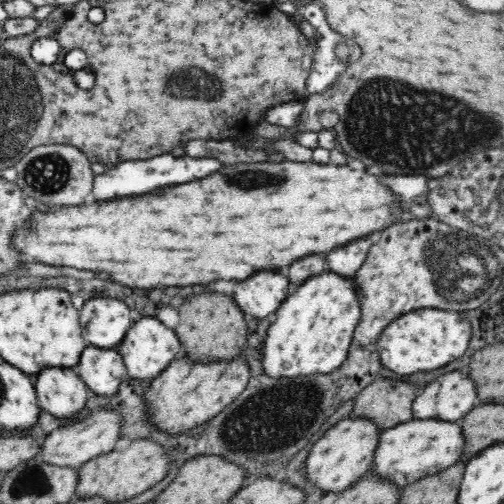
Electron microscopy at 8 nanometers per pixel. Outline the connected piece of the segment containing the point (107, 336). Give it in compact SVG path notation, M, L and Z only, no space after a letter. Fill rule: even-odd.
M88 300L80 310L80 324L86 330L87 345L112 349L120 345L133 322L128 308L130 306L120 300Z

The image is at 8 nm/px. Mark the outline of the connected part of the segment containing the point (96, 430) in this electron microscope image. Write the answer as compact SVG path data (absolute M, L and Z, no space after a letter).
M105 405L94 408L81 420L54 429L47 437L44 437L40 456L54 466L79 468L88 460L114 450L116 442L121 438L122 423L123 416L117 410L106 408Z

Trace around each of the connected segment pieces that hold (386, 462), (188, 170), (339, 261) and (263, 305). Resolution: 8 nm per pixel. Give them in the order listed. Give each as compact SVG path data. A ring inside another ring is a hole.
M414 418L394 428L382 430L373 467L368 470L368 474L379 475L379 478L391 480L403 488L420 478L446 470L462 460L464 454L465 437L460 422Z
M171 152L148 160L126 161L118 163L112 170L104 171L100 176L95 176L91 196L92 194L96 196L94 200L112 200L112 198L120 198L120 196L138 196L138 194L146 194L146 192L152 192L156 188L164 188L164 186L170 186L170 184L184 184L184 182L190 182L190 180L204 178L204 176L212 174L214 170L218 170L220 166L222 166L222 162L213 156L192 158L185 154L178 158Z
M366 236L362 240L354 240L342 248L334 248L334 252L328 252L328 268L342 276L354 276L356 270L366 260L366 254L372 246L372 236Z
M260 272L246 284L234 284L234 300L242 312L260 319L268 316L270 312L276 312L291 289L292 285L286 280L286 276Z

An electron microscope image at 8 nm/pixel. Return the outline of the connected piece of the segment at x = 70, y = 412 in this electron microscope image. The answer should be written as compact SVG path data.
M44 368L36 376L38 406L56 418L72 418L86 406L87 384L72 368Z

